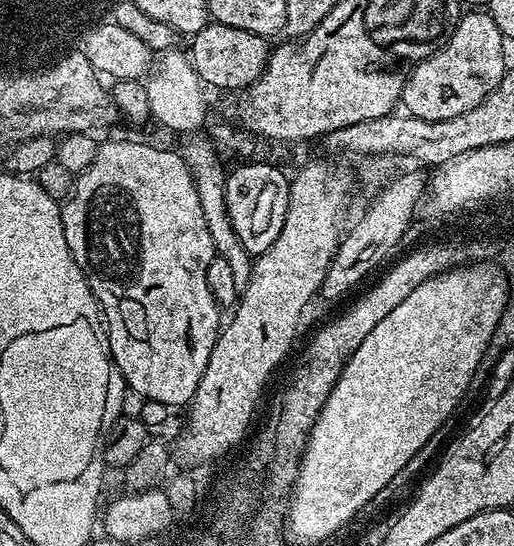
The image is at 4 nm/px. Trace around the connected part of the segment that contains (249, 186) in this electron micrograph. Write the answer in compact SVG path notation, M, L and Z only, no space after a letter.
M241 162L233 169L234 172L230 171L225 177L227 214L239 242L243 242L250 257L256 258L271 250L271 242L275 242L275 238L279 238L279 230L283 230L289 209L291 180L280 172L281 168L276 164Z

